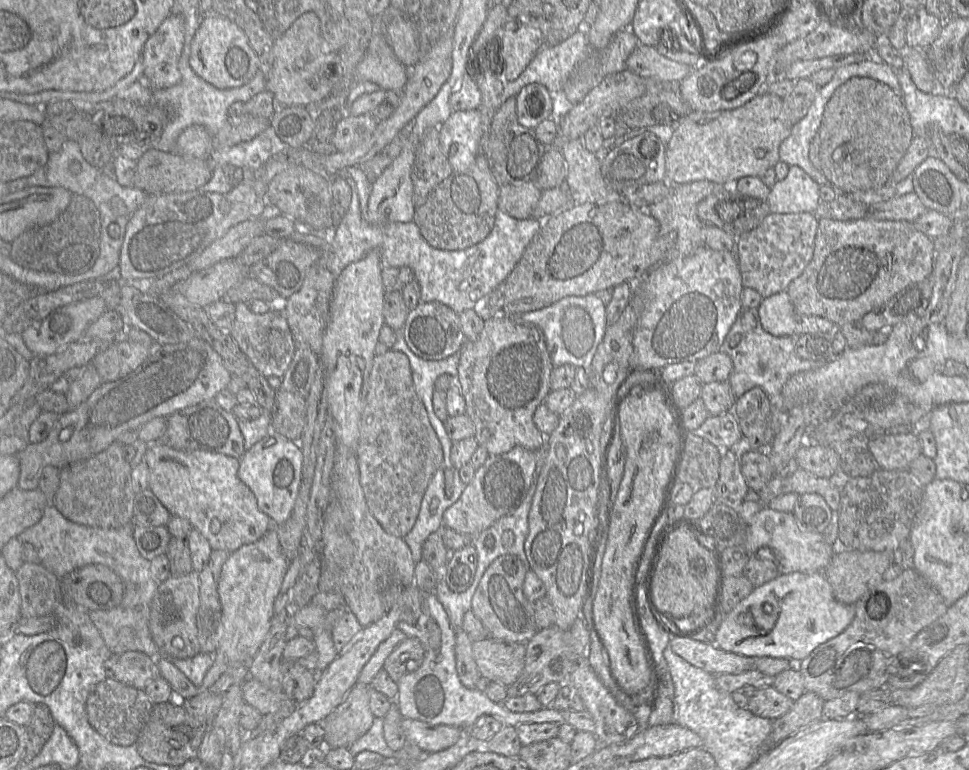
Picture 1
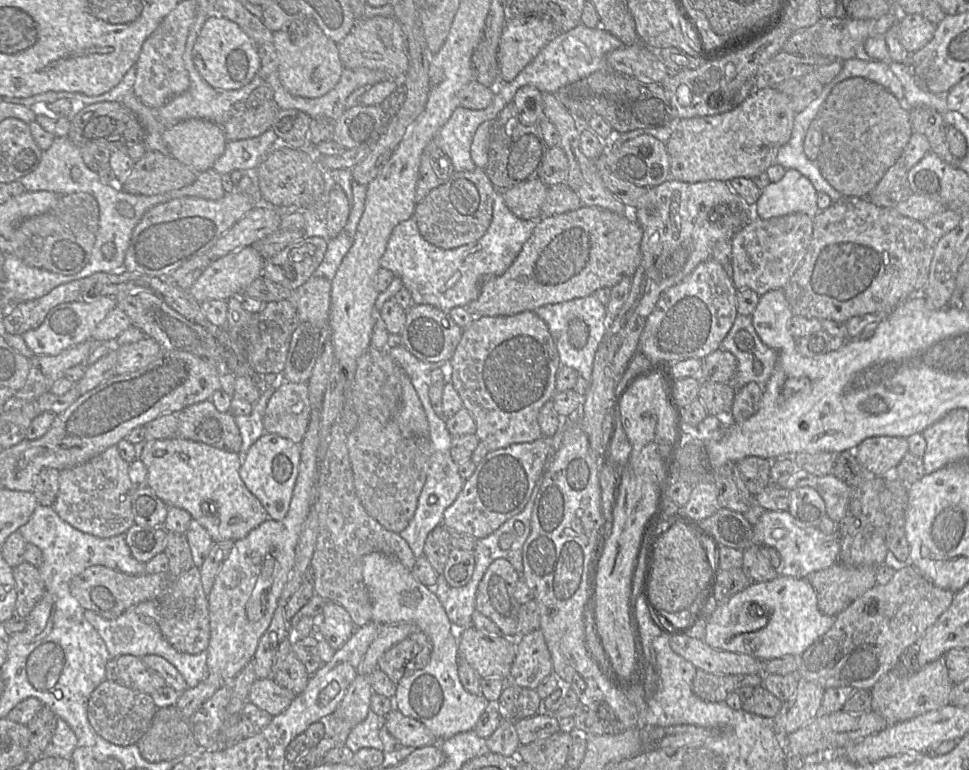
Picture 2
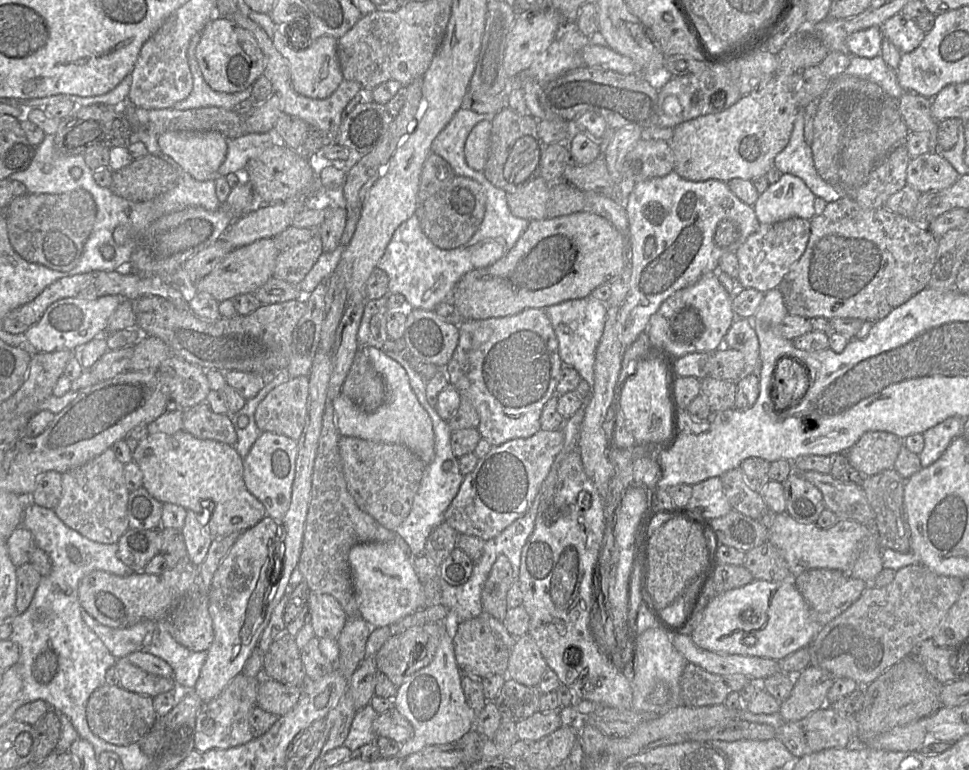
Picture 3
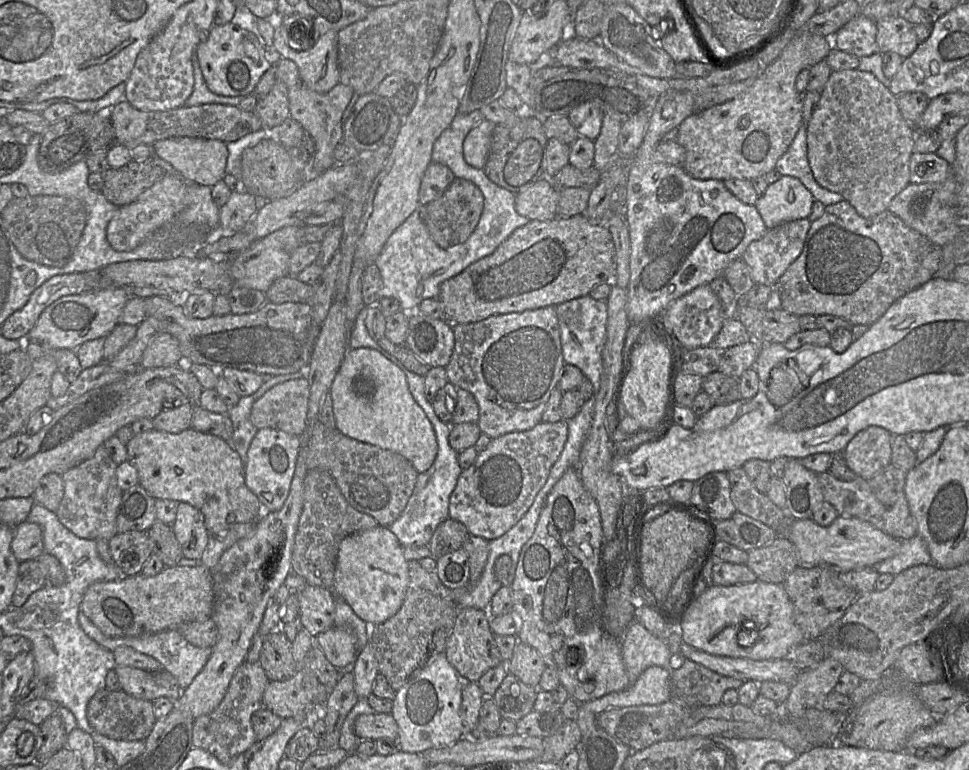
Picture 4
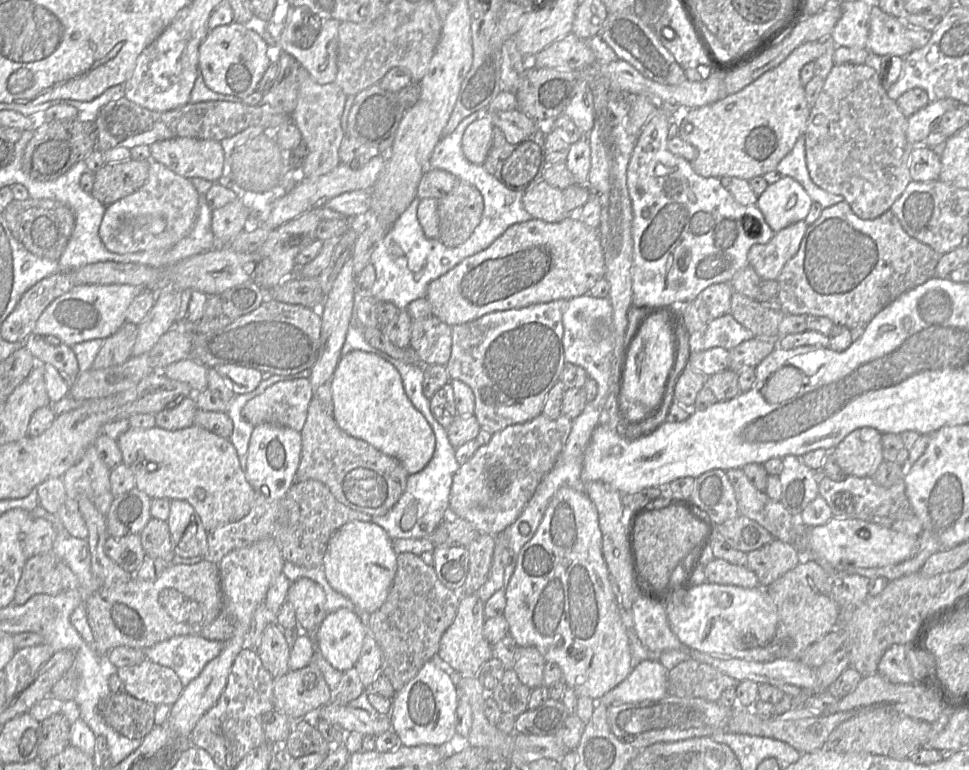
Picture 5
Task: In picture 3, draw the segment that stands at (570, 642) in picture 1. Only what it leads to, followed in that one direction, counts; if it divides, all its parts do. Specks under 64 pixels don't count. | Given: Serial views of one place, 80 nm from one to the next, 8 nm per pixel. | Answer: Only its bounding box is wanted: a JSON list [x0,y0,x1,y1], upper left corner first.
[507,634,548,687]

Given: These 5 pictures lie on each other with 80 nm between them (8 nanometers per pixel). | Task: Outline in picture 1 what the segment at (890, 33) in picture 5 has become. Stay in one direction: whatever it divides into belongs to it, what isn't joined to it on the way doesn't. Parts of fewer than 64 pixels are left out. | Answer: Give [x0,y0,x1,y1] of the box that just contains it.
[906,7,943,50]

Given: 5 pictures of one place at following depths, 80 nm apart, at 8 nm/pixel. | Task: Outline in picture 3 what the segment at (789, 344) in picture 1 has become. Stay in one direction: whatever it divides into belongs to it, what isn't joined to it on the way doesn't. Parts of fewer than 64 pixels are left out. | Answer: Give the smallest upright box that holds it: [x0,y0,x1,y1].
[722,318,760,374]

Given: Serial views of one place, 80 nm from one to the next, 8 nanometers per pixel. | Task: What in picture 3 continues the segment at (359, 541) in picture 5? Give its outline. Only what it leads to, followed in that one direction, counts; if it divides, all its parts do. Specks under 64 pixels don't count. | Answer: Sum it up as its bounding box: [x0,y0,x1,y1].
[348,543,424,628]

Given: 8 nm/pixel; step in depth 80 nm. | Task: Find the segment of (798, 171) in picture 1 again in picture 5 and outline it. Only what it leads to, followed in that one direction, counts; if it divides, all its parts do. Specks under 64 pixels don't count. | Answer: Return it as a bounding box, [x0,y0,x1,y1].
[756,176,813,232]

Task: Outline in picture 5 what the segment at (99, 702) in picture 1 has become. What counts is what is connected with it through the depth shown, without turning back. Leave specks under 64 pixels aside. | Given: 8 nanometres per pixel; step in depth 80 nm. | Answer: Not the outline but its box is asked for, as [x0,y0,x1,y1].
[99,693,155,739]

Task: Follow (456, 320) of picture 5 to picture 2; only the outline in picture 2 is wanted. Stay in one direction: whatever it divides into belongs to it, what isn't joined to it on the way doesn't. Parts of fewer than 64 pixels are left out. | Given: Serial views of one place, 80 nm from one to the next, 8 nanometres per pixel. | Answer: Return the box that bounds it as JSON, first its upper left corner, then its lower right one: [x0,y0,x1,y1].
[467,206,643,317]

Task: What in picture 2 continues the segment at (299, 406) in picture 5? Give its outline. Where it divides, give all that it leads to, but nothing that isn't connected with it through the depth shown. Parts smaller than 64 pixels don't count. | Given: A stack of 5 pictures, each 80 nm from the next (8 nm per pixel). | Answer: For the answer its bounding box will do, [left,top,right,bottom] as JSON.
[263,381,310,446]

